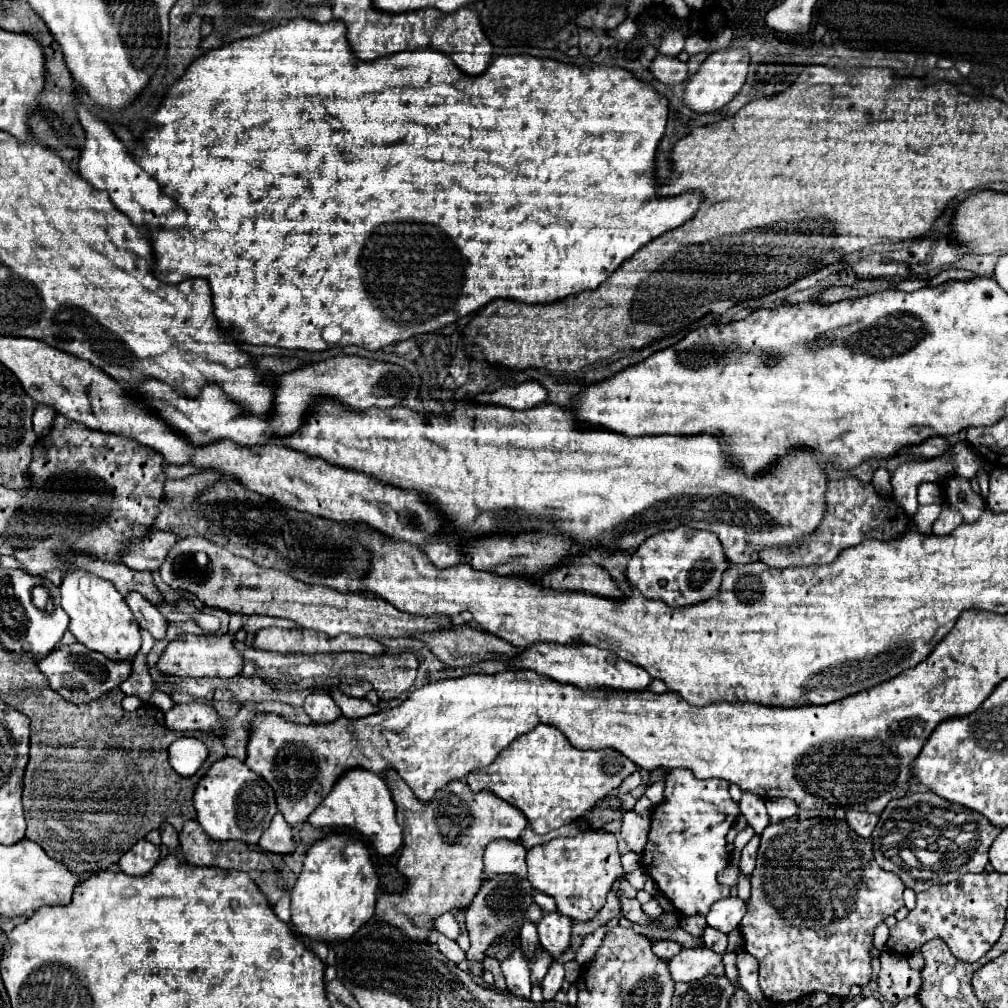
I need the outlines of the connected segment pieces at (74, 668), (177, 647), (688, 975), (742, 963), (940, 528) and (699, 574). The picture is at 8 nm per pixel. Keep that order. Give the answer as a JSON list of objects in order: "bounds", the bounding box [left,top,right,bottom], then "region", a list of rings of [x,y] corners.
[{"bounds":[38,642,132,704],"region":[[[78,642],[52,650],[48,658],[38,658],[38,666],[50,680],[52,690],[64,696],[72,704],[92,702],[104,692],[120,686],[132,674],[132,662],[108,662],[108,658],[88,650],[86,646],[80,646]]]},{"bounds":[158,634,244,678],"region":[[[184,634],[182,638],[176,638],[168,644],[164,650],[160,662],[158,662],[160,672],[172,674],[178,678],[204,678],[204,676],[218,676],[218,678],[228,678],[228,676],[238,676],[244,668],[244,658],[242,654],[234,648],[232,644],[232,634],[204,634],[204,636],[194,636],[194,634]]]},{"bounds":[668,948,724,982],"region":[[[682,948],[682,952],[668,962],[668,968],[674,982],[692,982],[708,974],[724,974],[722,956],[710,948]]]},{"bounds":[738,952,764,1000],"region":[[[748,952],[738,954],[738,974],[740,974],[740,986],[754,1000],[762,1000],[764,996],[760,994],[760,988],[758,988],[758,962],[752,954]]]},{"bounds":[934,506,962,534],"region":[[[942,506],[942,514],[934,522],[934,534],[950,534],[956,526],[960,526],[962,518],[958,510],[952,510],[950,506]]]},{"bounds":[626,526,728,608],"region":[[[678,526],[664,534],[654,534],[630,558],[626,580],[650,600],[662,600],[668,606],[682,608],[714,598],[720,592],[722,574],[728,568],[724,550],[716,534],[706,530],[688,530]]]}]

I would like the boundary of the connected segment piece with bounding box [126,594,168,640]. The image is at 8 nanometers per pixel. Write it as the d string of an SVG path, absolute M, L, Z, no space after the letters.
M128 594L126 604L130 606L132 614L136 616L140 628L148 630L154 640L164 640L166 638L168 620L158 612L156 606L148 606L148 600L140 598L140 594Z

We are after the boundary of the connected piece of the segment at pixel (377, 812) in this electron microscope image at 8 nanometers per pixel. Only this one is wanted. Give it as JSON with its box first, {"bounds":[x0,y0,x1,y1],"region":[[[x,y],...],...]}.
{"bounds":[308,770,402,856],"region":[[[348,770],[334,786],[332,794],[328,794],[328,798],[324,798],[324,802],[312,812],[308,822],[320,828],[356,830],[372,844],[378,856],[392,856],[402,846],[402,828],[396,822],[396,806],[392,794],[386,782],[368,770]]]}

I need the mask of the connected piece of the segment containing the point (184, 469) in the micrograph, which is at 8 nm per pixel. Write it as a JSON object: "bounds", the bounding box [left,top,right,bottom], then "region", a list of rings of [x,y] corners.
{"bounds":[164,464,202,480],"region":[[[166,464],[166,466],[164,466],[164,472],[166,472],[168,478],[178,480],[178,478],[186,478],[186,476],[190,476],[190,474],[202,472],[202,468],[198,468],[198,466],[170,466],[170,464]]]}

